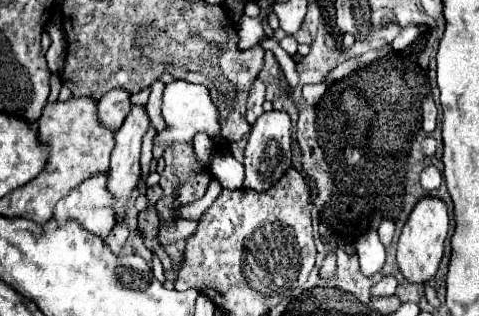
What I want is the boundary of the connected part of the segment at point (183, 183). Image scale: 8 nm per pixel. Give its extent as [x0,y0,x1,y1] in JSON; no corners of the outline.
[155,145,209,221]

